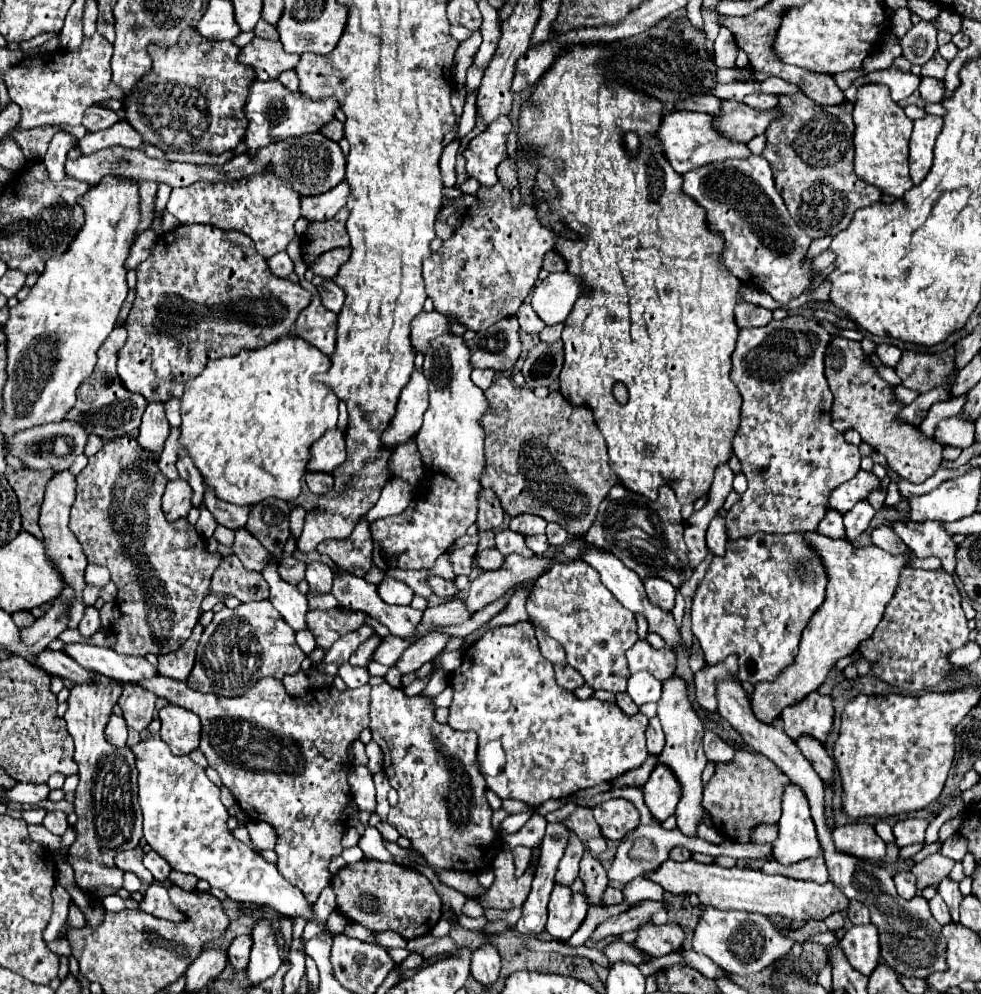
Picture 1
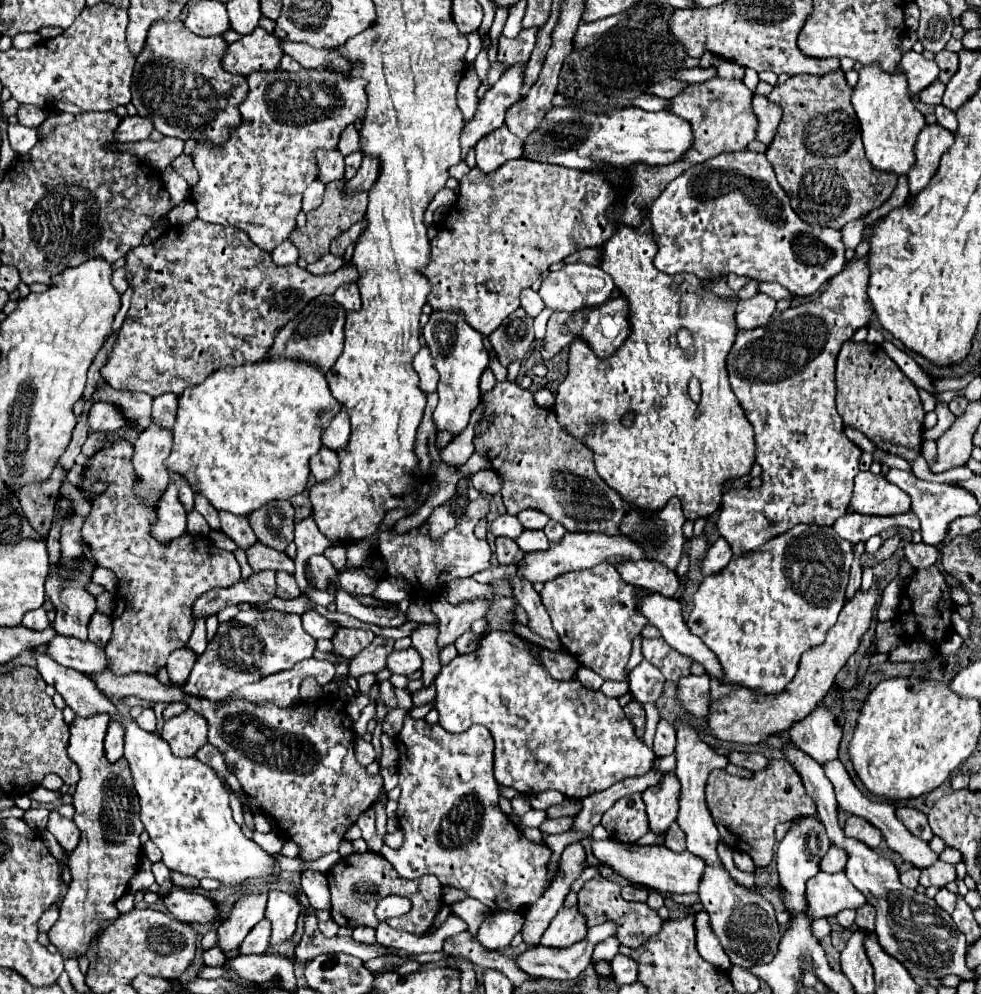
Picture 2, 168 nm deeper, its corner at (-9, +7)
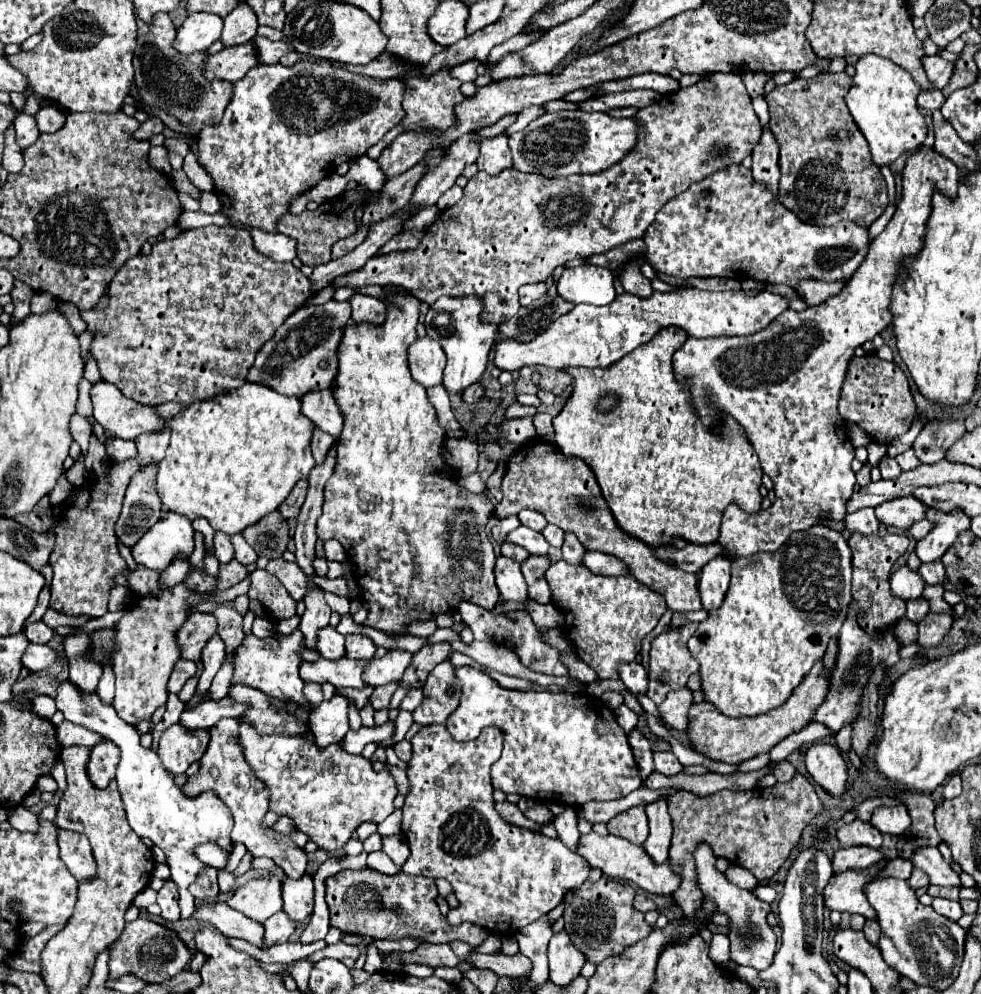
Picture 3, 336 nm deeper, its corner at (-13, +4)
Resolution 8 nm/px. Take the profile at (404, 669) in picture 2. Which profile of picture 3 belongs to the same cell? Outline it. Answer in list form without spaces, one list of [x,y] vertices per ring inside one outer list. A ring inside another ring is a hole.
[[[387,651],[385,657],[373,659],[367,665],[367,669],[363,673],[363,681],[373,687],[387,685],[391,681],[399,683],[405,669],[411,665],[411,659],[413,659],[413,653],[409,653],[409,651]]]

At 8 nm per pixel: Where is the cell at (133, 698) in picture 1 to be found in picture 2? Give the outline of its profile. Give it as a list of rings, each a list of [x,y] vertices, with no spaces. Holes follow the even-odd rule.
[[[143,710],[143,714],[137,718],[137,724],[147,730],[147,732],[153,732],[155,730],[155,714],[153,710]]]

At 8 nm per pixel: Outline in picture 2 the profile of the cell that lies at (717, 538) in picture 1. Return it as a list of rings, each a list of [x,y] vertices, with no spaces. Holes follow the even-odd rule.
[[[719,538],[705,552],[705,558],[701,560],[701,574],[703,576],[715,576],[715,574],[719,574],[729,564],[731,556],[733,554],[731,554],[729,544],[723,538]]]

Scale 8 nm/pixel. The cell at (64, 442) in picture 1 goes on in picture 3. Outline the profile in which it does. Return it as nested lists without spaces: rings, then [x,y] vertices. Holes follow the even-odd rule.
[[[99,381],[91,389],[95,421],[105,421],[105,431],[113,437],[135,439],[141,433],[159,431],[165,421],[157,417],[155,407],[127,399],[115,385]]]

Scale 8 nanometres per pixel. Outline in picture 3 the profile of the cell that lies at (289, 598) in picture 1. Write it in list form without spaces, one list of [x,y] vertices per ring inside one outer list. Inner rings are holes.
[[[327,625],[327,627],[319,629],[317,651],[325,659],[339,659],[339,657],[345,655],[345,637],[339,631],[335,631],[333,627]]]

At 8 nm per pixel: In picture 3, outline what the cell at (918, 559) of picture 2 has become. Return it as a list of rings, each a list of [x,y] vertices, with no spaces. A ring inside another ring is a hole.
[[[937,559],[937,563],[921,563],[919,573],[921,573],[921,577],[925,579],[927,585],[935,585],[935,583],[945,581],[945,567],[939,559]]]

